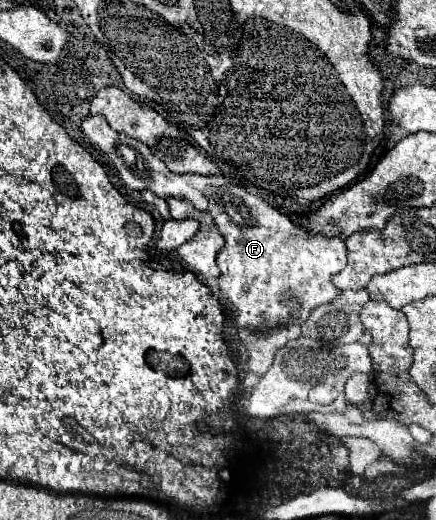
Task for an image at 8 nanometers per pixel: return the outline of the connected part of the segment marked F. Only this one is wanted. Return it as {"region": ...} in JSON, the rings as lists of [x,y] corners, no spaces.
{"region":[[[103,115],[87,117],[81,123],[81,129],[113,161],[113,165],[121,173],[123,183],[129,189],[135,189],[135,191],[149,189],[165,201],[171,199],[171,197],[181,199],[181,201],[189,201],[195,209],[207,211],[213,217],[219,233],[225,239],[223,249],[217,253],[217,265],[221,269],[217,285],[223,291],[223,295],[227,297],[227,301],[233,303],[233,307],[235,307],[235,325],[237,325],[239,331],[241,329],[271,331],[279,325],[289,325],[289,323],[301,325],[303,321],[307,321],[311,309],[315,309],[323,303],[331,303],[341,293],[331,283],[331,275],[339,273],[347,265],[347,249],[345,249],[345,241],[341,237],[327,239],[327,237],[309,235],[301,227],[295,227],[287,219],[287,215],[283,215],[279,209],[271,207],[265,199],[261,199],[257,195],[251,195],[245,187],[239,187],[239,185],[231,183],[223,175],[195,175],[195,173],[177,175],[177,173],[171,173],[167,169],[167,165],[163,165],[163,161],[159,161],[147,149],[147,145],[143,145],[143,143],[139,143],[131,137],[125,137],[123,133],[113,131],[107,125]]]}

